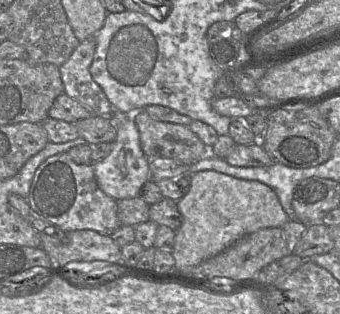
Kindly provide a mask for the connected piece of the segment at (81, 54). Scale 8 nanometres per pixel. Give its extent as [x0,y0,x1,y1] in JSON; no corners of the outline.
[59,37,113,118]

